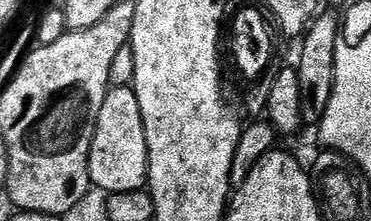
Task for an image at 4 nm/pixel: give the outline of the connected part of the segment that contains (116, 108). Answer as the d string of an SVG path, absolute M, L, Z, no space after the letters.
M131 87L109 88L98 111L92 150L88 156L88 176L91 184L104 189L105 194L138 191L148 183L148 148L146 131L142 127L142 111L138 107L136 90Z

